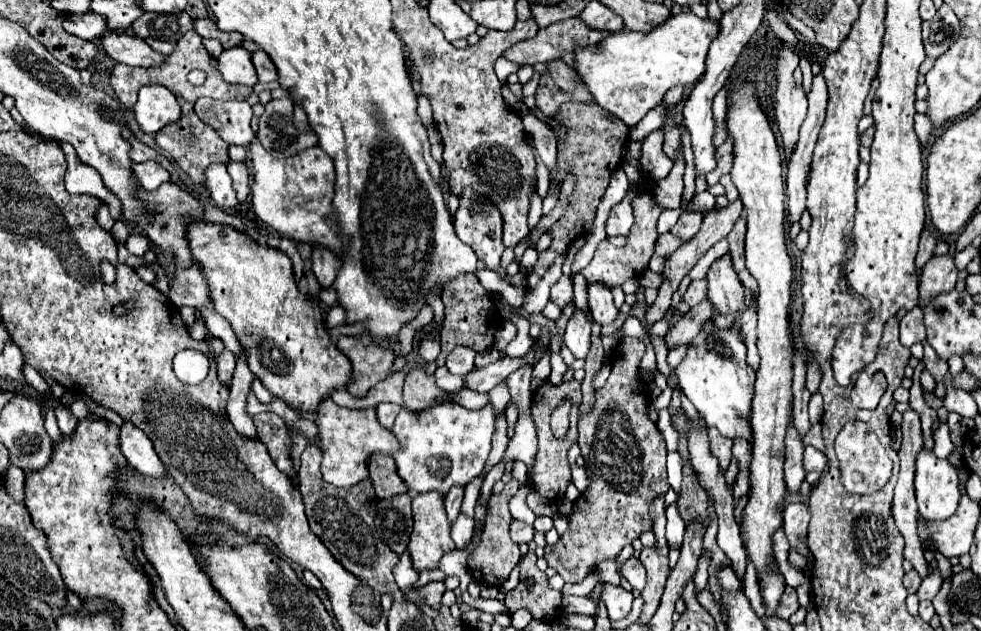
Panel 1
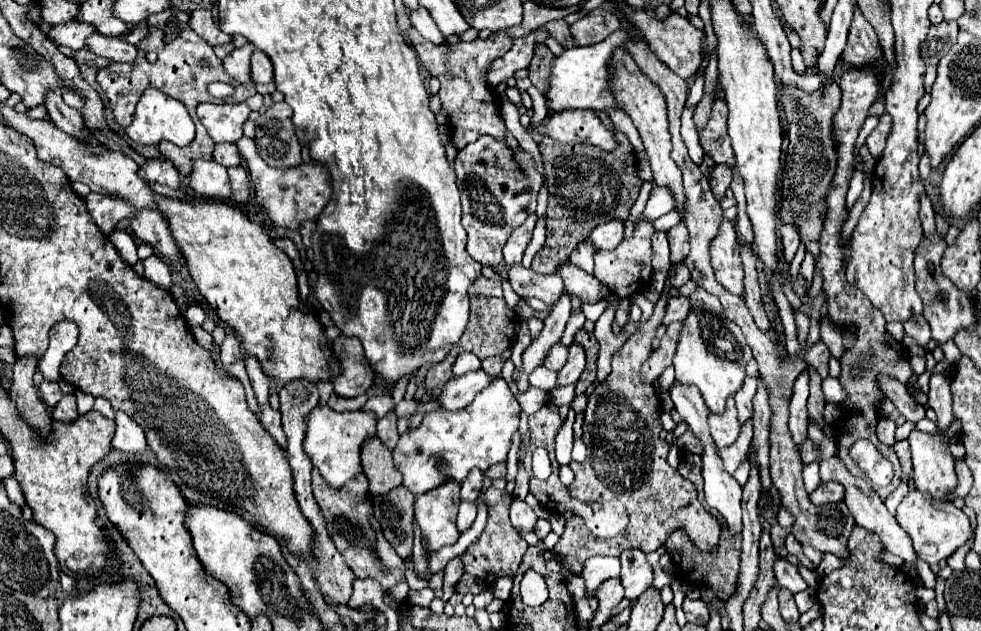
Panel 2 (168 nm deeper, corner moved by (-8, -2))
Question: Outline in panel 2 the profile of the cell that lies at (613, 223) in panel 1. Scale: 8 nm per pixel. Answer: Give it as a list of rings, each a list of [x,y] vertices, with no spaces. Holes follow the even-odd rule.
[[[611,219],[609,223],[595,227],[589,233],[589,239],[593,241],[597,251],[599,249],[615,249],[623,241],[623,221]]]

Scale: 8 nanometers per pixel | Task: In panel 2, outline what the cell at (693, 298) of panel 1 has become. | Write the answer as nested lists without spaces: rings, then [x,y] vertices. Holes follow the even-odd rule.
[[[673,297],[673,299],[669,299],[663,323],[669,325],[673,321],[683,321],[689,315],[689,307],[691,307],[689,297]]]

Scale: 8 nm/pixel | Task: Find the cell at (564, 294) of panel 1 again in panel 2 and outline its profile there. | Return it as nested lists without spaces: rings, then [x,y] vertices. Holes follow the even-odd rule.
[[[513,265],[509,269],[509,283],[519,297],[537,297],[547,305],[555,305],[565,293],[563,279],[555,275],[537,275],[523,265]]]

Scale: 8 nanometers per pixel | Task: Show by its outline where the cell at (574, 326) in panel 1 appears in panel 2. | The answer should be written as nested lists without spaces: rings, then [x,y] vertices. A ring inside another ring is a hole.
[[[575,341],[569,347],[569,359],[567,359],[565,367],[559,371],[559,385],[575,383],[583,369],[585,369],[585,349]]]

